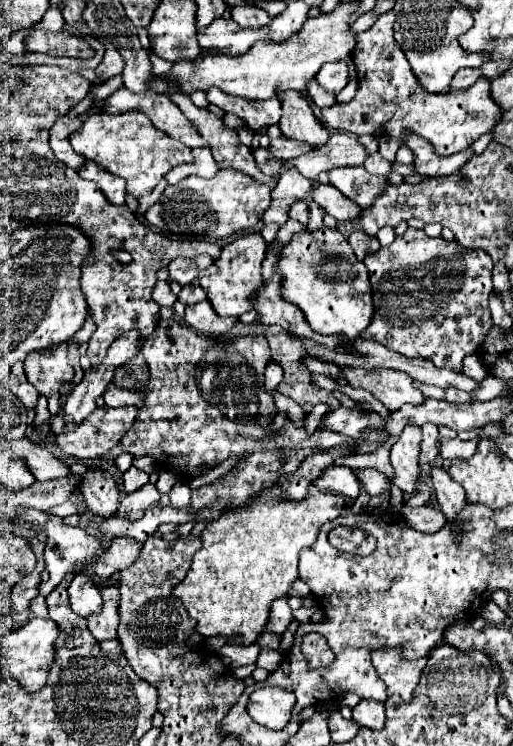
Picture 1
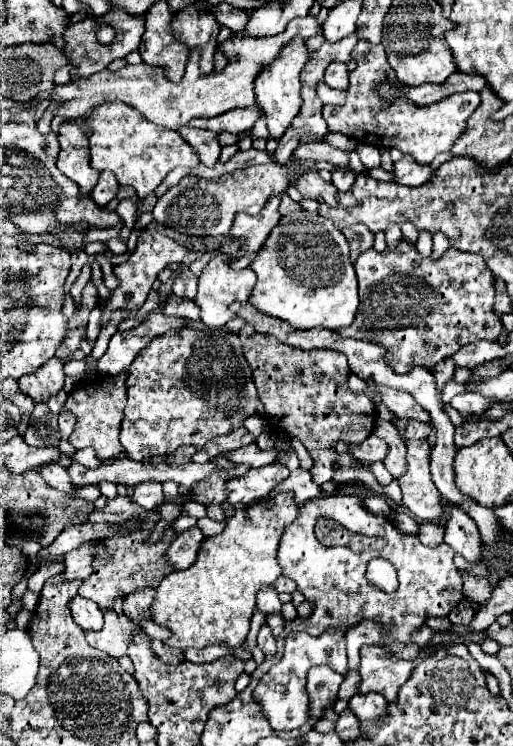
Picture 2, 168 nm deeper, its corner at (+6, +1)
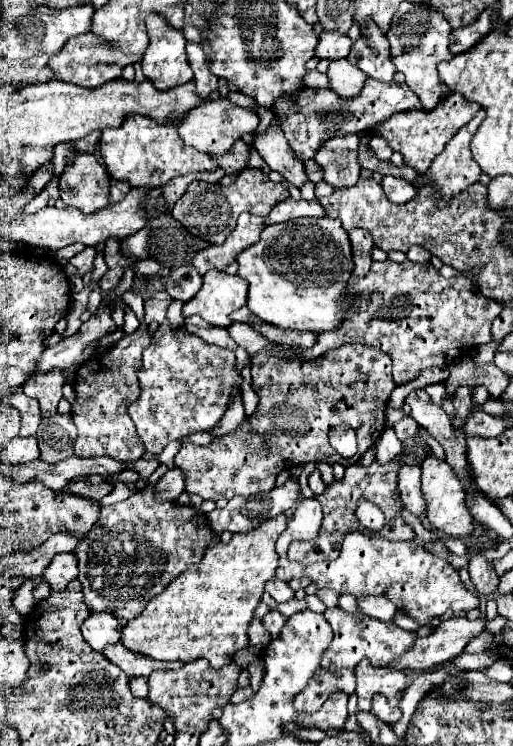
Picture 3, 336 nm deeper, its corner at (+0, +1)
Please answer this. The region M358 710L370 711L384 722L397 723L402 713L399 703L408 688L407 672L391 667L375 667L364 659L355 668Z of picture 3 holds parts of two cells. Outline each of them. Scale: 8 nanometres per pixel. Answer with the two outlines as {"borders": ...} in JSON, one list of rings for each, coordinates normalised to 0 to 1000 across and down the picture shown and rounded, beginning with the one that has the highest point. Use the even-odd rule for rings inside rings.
{"borders":[[[[710,883],[692,895],[698,952],[721,953],[729,932],[750,932],[762,948],[776,948],[795,922],[793,901],[762,894],[731,894]]],[[[745,930],[727,933],[721,954],[727,954],[741,968],[749,968],[749,972],[760,973],[774,969],[784,960],[782,950],[762,948]]]]}

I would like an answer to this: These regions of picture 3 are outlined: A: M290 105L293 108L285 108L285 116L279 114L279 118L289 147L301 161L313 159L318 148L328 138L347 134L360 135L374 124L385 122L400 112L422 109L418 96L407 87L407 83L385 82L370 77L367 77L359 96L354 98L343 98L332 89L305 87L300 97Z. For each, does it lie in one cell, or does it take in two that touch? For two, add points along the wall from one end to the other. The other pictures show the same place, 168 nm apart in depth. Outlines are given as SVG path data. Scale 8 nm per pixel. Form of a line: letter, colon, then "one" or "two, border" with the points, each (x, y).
A: one

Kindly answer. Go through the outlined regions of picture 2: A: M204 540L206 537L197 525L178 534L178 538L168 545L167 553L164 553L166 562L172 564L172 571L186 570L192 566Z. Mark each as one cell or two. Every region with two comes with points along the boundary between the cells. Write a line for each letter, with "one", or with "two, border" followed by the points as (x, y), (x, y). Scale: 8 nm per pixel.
A: one

